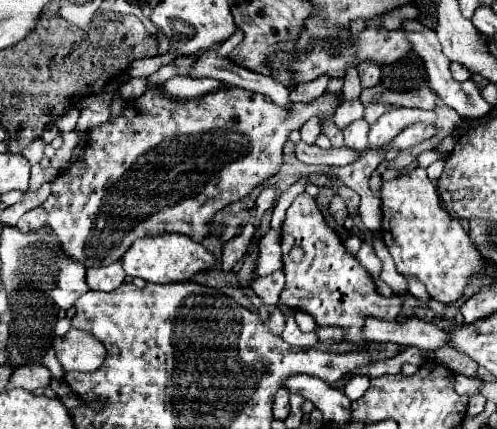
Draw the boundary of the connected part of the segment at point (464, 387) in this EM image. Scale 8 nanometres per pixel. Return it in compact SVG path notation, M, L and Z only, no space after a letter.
M458 375L454 377L454 389L460 393L460 395L476 395L478 393L478 385L480 385L480 379L470 379L470 377L464 377L464 375Z

